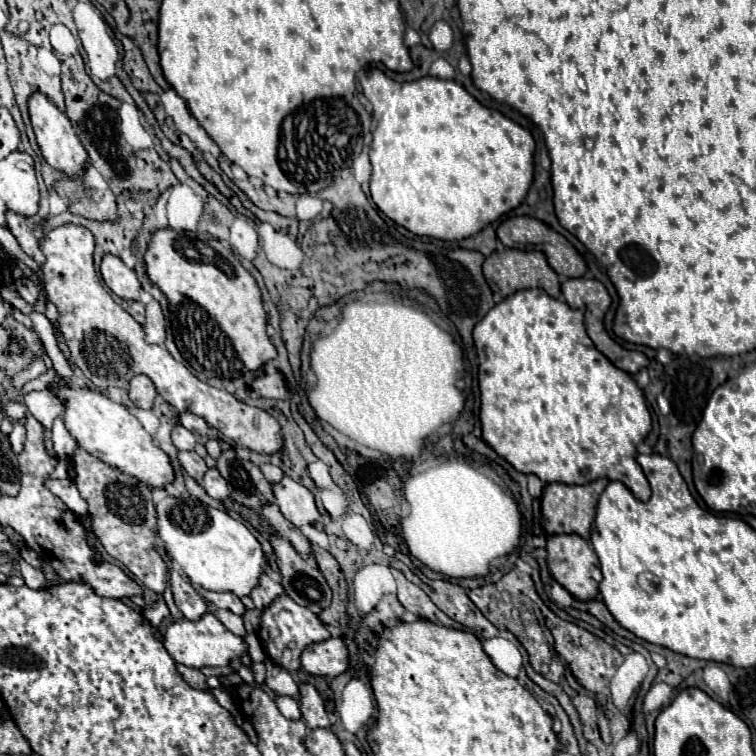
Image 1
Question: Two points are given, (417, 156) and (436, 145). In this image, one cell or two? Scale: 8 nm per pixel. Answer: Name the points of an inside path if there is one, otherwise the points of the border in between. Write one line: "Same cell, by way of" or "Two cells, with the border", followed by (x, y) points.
Same cell, by way of (426, 146)

